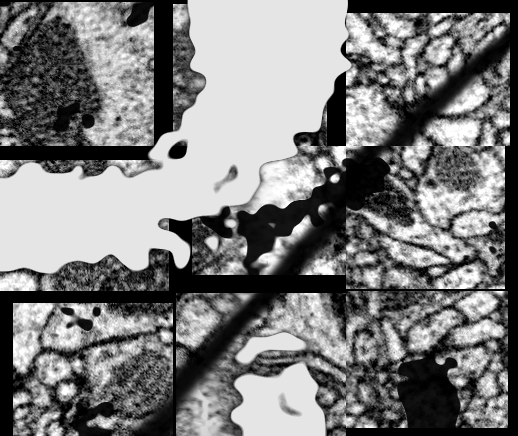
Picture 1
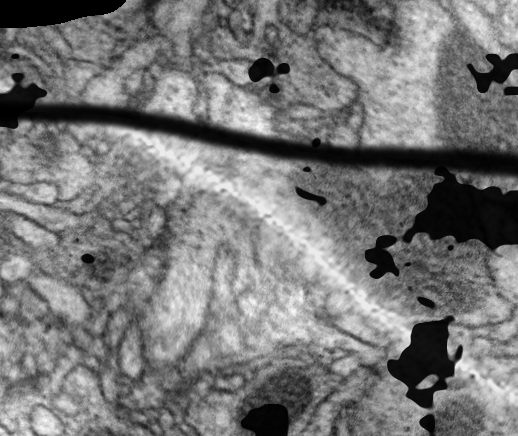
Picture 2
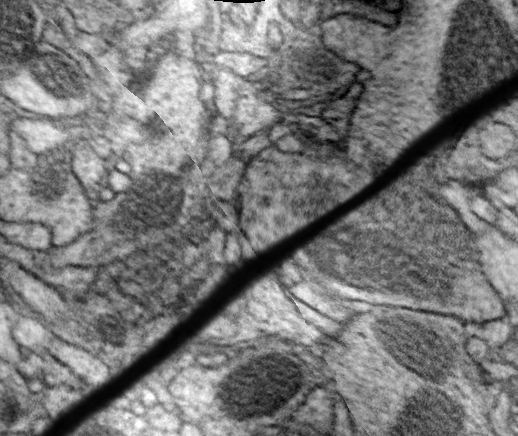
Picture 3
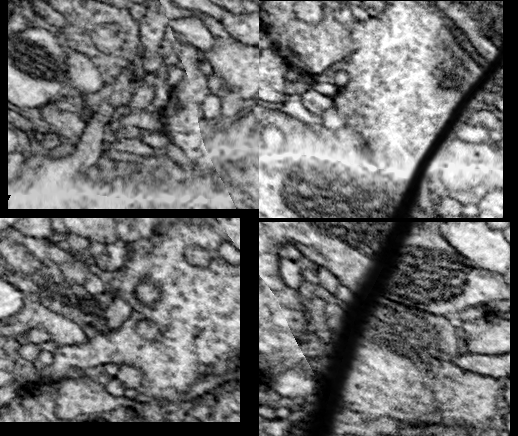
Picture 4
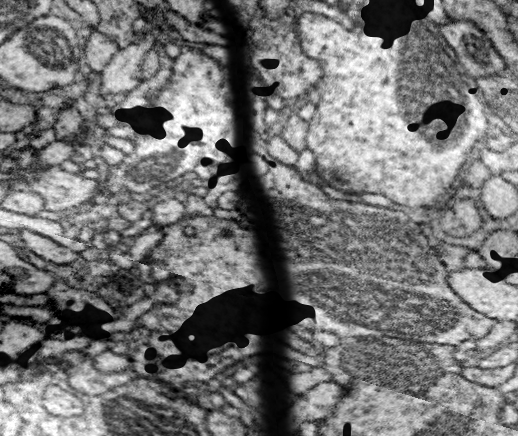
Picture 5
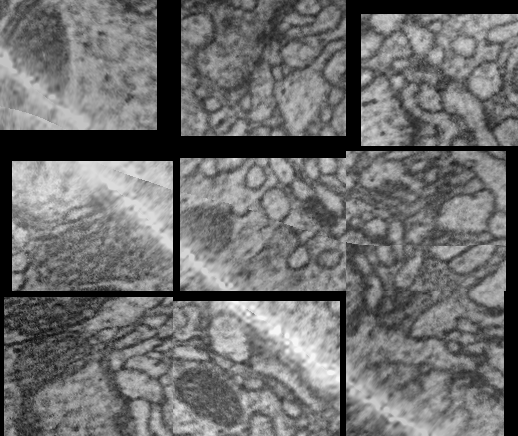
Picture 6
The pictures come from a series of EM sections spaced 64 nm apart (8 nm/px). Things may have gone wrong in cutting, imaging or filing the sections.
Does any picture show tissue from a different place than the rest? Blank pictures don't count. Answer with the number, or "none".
none

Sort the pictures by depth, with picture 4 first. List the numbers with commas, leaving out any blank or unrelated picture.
4, 6, 5, 2, 3, 1

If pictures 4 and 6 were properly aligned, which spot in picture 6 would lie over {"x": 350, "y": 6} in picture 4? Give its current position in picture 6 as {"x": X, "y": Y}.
{"x": 185, "y": 15}

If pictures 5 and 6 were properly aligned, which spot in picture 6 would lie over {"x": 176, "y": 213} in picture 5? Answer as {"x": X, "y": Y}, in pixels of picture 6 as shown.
{"x": 369, "y": 235}

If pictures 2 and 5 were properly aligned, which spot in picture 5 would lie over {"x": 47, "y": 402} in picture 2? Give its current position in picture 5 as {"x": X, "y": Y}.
{"x": 64, "y": 383}

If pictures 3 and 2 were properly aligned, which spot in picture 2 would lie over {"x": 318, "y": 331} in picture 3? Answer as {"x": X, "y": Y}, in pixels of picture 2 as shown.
{"x": 355, "y": 363}

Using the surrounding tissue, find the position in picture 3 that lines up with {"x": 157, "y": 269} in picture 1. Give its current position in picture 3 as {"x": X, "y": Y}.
{"x": 340, "y": 247}

